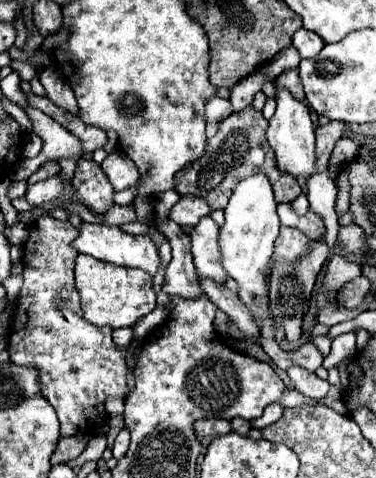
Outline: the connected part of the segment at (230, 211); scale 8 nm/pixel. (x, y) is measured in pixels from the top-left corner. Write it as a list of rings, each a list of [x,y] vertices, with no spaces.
[[[253,174],[241,180],[231,194],[225,208],[225,224],[221,226],[221,264],[231,278],[239,282],[239,298],[251,310],[255,322],[261,326],[261,318],[269,316],[267,304],[267,284],[265,284],[265,264],[273,254],[273,242],[279,236],[279,216],[277,202],[271,184],[265,174]]]

